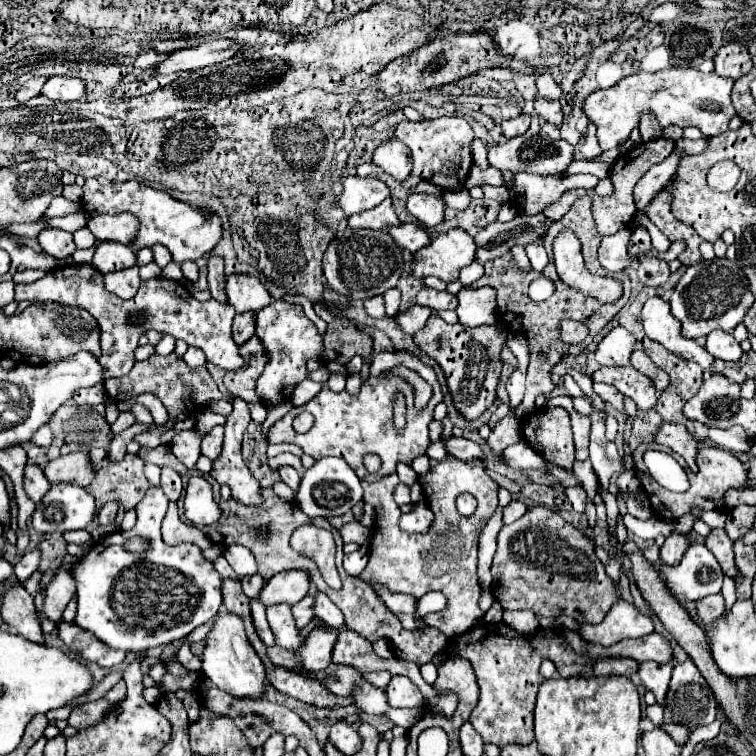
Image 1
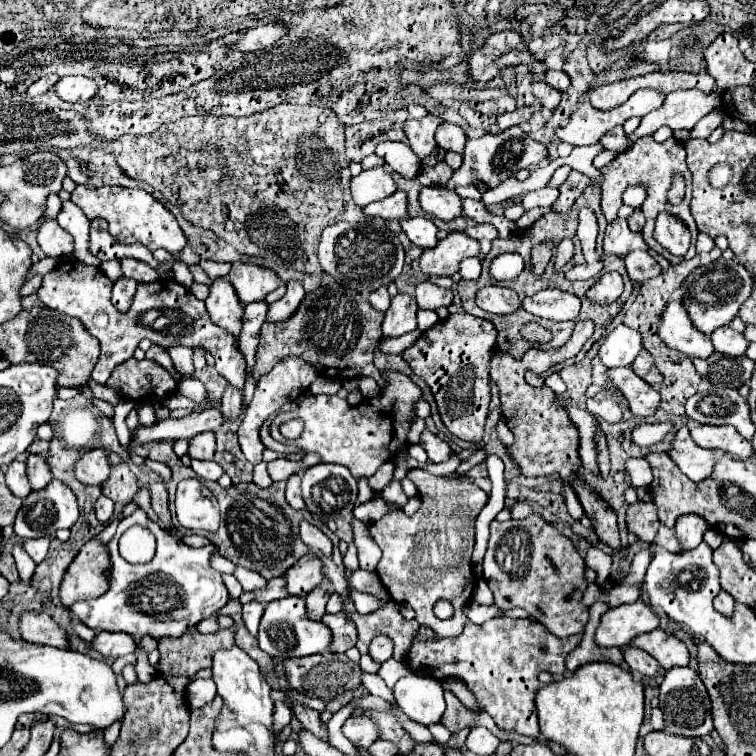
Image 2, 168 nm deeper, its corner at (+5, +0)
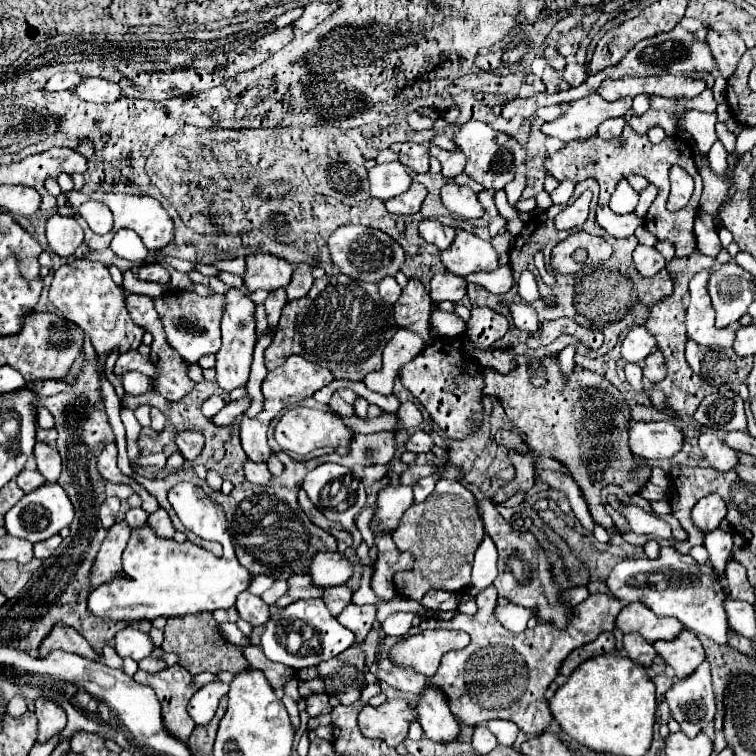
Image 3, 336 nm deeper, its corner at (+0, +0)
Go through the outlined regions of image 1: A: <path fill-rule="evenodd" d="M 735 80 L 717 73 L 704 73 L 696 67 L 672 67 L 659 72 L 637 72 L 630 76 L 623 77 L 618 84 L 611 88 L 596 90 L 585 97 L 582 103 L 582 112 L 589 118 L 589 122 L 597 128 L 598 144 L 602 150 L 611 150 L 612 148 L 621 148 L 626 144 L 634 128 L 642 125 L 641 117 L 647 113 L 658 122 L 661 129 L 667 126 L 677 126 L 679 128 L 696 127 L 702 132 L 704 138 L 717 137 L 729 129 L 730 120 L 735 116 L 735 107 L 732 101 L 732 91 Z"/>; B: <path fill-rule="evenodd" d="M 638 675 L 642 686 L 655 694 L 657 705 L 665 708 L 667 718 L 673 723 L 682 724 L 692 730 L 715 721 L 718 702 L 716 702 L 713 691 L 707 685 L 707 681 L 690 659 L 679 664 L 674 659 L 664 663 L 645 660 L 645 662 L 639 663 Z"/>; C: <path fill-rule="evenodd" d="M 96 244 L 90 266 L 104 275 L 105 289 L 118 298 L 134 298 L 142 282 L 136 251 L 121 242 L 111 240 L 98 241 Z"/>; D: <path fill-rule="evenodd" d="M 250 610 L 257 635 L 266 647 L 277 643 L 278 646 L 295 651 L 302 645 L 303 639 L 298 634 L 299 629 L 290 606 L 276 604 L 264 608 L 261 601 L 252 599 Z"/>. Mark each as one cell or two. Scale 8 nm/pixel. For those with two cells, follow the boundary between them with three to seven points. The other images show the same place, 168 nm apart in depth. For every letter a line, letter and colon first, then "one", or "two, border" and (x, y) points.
A: one
B: two, border (675, 662), (666, 689), (665, 707)
C: two, border (136, 265), (108, 271), (104, 275)
D: two, border (265, 608), (265, 618), (276, 642)

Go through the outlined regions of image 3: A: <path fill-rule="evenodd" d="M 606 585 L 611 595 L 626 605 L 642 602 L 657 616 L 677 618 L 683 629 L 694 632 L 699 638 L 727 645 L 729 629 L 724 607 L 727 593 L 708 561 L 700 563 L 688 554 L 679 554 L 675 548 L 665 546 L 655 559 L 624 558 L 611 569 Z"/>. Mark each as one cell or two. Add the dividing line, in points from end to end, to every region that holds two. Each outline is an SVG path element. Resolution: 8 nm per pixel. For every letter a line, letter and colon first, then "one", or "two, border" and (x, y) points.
A: one

